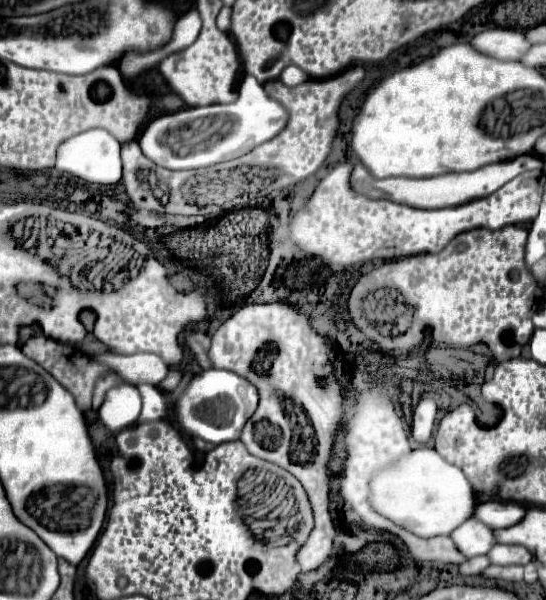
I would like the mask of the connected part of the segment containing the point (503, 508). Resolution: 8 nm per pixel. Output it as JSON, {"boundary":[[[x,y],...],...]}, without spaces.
{"boundary":[[[486,501],[476,505],[476,513],[472,513],[472,519],[484,521],[490,529],[502,529],[516,525],[526,513],[524,505],[518,503],[504,503],[504,501]]]}

